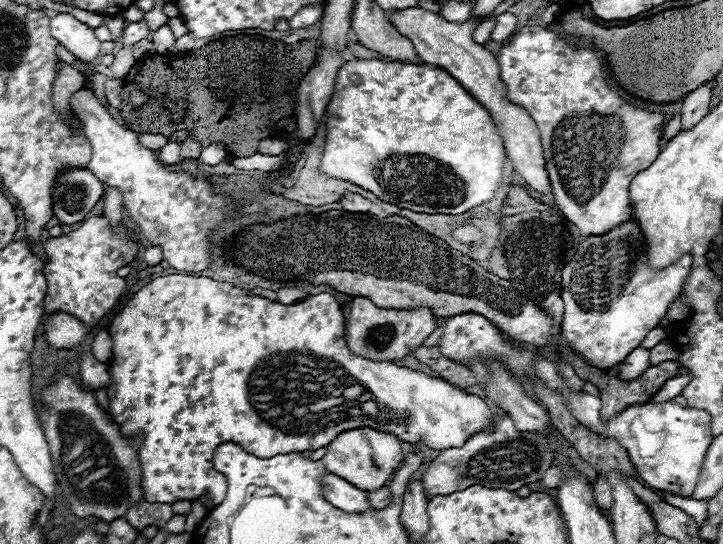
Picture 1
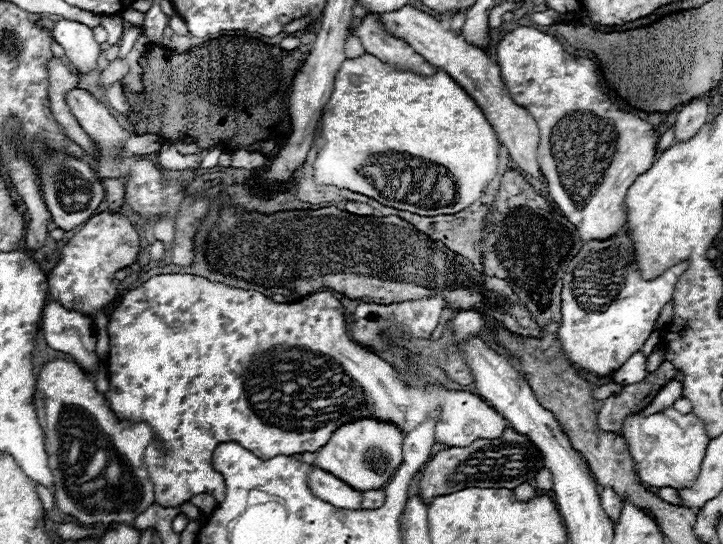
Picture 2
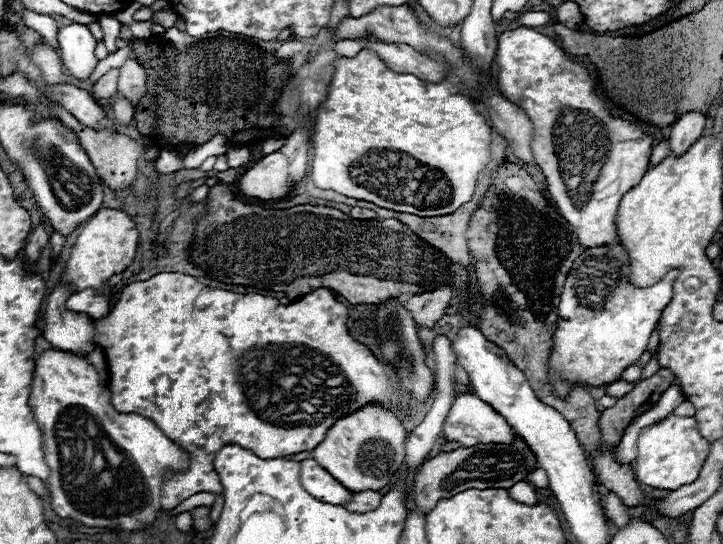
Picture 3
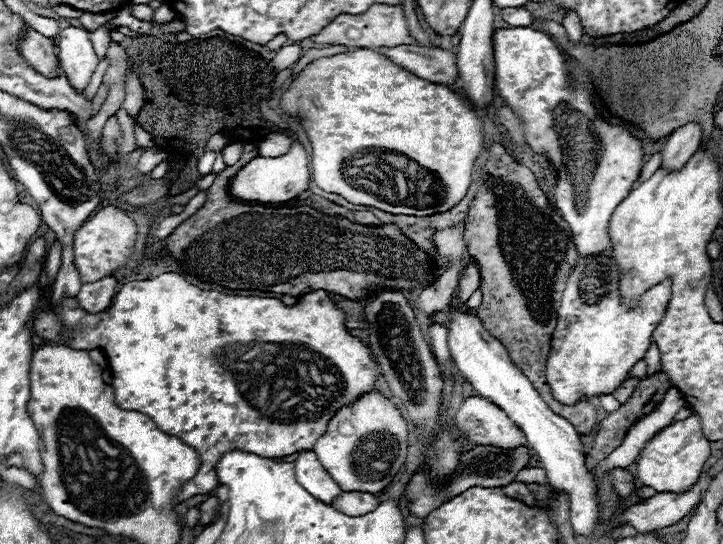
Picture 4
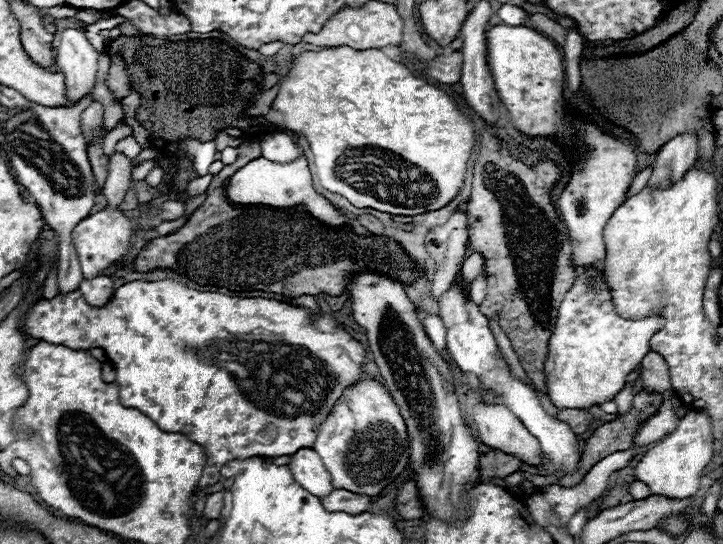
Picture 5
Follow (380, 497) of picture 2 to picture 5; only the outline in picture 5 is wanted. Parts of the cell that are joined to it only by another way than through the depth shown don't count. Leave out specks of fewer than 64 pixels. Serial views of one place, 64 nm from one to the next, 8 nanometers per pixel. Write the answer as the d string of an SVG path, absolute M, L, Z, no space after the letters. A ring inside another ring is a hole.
M336 490L332 492L332 496L322 498L322 506L328 512L346 512L346 514L362 514L370 508L370 498L368 496L360 496L348 490Z

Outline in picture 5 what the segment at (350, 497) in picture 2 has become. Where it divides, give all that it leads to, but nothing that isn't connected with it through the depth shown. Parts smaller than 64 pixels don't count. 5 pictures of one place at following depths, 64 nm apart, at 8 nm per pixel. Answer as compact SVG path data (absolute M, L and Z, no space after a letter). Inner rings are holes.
M302 448L300 452L292 454L292 462L288 466L294 480L310 494L318 498L326 498L336 490L320 456L312 448Z

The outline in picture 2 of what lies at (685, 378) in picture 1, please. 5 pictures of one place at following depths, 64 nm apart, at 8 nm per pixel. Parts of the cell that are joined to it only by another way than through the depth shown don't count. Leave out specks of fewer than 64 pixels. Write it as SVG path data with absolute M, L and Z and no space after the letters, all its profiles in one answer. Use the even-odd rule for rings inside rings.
M670 380L670 382L656 394L656 398L652 400L652 404L646 406L646 414L652 414L652 412L658 412L658 410L664 410L664 408L672 406L680 396L682 396L682 382L680 382L680 380Z

